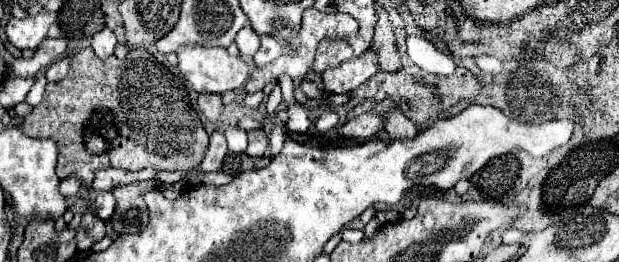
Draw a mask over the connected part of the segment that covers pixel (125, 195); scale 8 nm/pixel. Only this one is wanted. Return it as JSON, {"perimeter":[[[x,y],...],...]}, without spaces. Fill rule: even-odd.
{"perimeter":[[[139,181],[113,189],[113,195],[117,197],[117,209],[111,217],[111,225],[117,229],[117,233],[139,233],[147,225],[149,211],[143,195],[155,187],[159,187],[155,181]]]}

